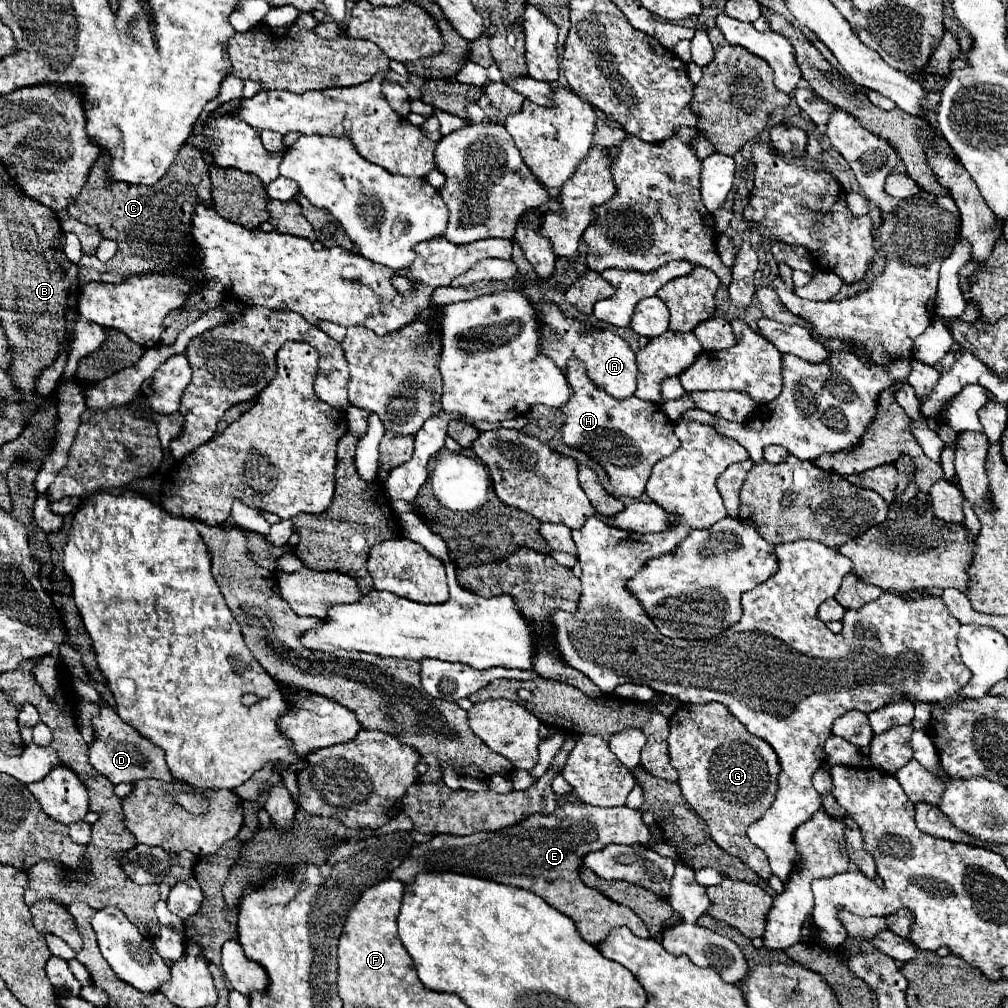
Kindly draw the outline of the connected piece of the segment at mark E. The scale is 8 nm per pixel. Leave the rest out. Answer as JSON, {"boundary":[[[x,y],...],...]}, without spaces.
{"boundary":[[[564,801],[552,815],[530,815],[514,827],[494,833],[472,835],[434,835],[426,843],[418,843],[402,859],[400,867],[390,873],[392,879],[412,883],[418,873],[466,873],[496,883],[514,885],[540,895],[548,905],[576,921],[580,935],[592,943],[602,943],[616,927],[626,925],[634,935],[648,939],[644,921],[632,909],[610,901],[596,889],[588,889],[580,877],[580,857],[590,851],[604,849],[610,843],[646,845],[648,827],[644,825],[642,811],[630,807],[594,807],[578,801]]]}

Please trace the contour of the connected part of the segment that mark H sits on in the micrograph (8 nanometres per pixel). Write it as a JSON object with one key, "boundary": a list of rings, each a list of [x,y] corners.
{"boundary":[[[574,359],[568,361],[566,377],[568,383],[572,383],[570,401],[560,409],[534,405],[526,413],[528,423],[538,425],[540,429],[558,427],[562,431],[562,445],[580,449],[588,457],[596,459],[596,463],[606,471],[610,487],[616,495],[632,499],[640,497],[656,461],[668,457],[680,447],[680,441],[672,431],[672,421],[666,417],[664,409],[658,403],[642,401],[638,397],[618,401],[608,393],[596,389],[590,383],[584,367]]]}

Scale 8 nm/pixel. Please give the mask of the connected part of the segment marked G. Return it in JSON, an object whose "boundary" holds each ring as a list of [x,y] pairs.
{"boundary":[[[682,703],[670,717],[668,749],[670,749],[670,763],[678,771],[678,785],[682,789],[682,795],[690,803],[690,807],[706,821],[710,837],[730,855],[740,857],[752,871],[760,873],[760,877],[770,879],[772,871],[768,865],[768,857],[760,847],[752,845],[752,841],[746,835],[746,829],[752,821],[760,819],[768,811],[768,807],[776,797],[780,765],[772,747],[764,739],[758,739],[752,733],[748,733],[746,727],[722,703],[706,703],[706,705]]]}

